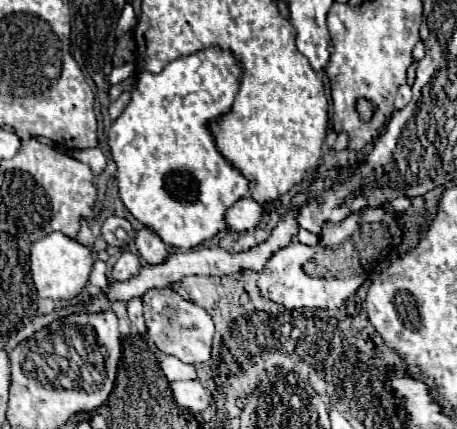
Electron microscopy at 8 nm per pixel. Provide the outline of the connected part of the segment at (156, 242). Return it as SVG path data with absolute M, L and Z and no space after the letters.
M141 229L137 231L135 237L135 247L141 255L141 259L147 265L161 265L167 259L167 251L165 251L165 243L149 229Z

